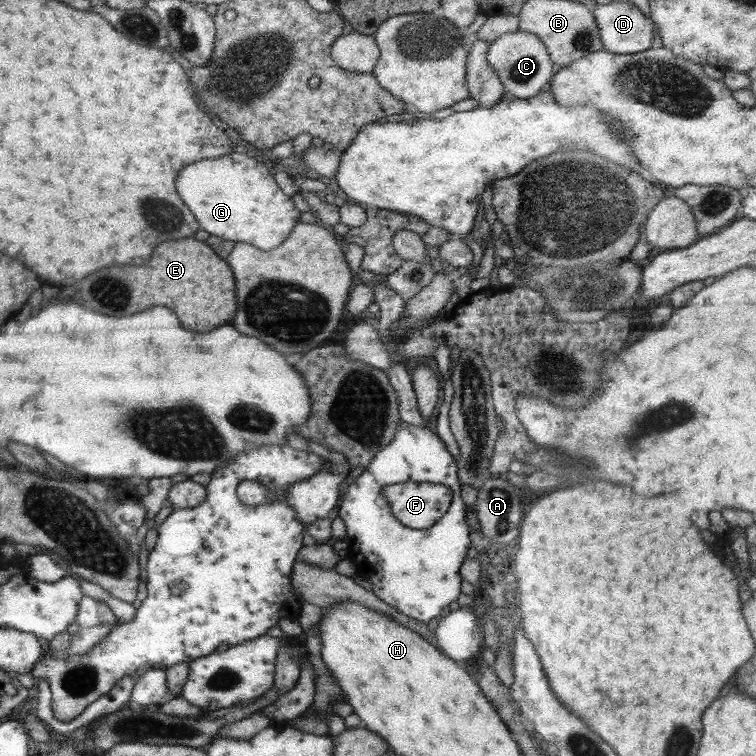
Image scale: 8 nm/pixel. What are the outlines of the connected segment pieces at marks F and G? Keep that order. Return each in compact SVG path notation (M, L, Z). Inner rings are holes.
M414 481L385 486L383 497L388 501L392 514L404 526L420 530L436 524L446 514L453 500L453 494L447 486Z
M240 151L186 166L176 178L176 188L202 230L232 242L246 242L262 251L278 248L300 223L301 212L278 187L264 163Z

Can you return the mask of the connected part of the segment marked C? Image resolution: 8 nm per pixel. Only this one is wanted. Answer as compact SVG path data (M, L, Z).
M520 30L503 34L489 43L487 59L503 84L505 92L521 99L536 96L541 90L549 87L557 69L544 43L536 35Z

